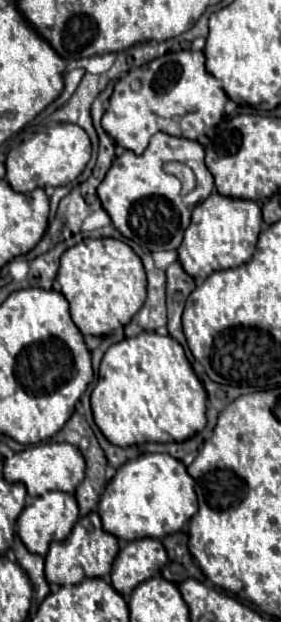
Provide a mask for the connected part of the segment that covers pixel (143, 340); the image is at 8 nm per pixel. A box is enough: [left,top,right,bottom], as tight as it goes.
[92,331,206,447]

